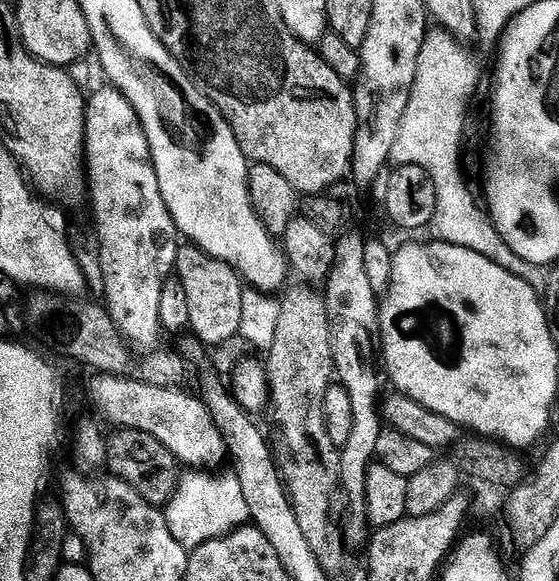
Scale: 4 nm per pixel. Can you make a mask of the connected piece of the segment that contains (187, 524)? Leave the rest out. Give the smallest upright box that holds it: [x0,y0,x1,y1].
[164,472,251,552]

